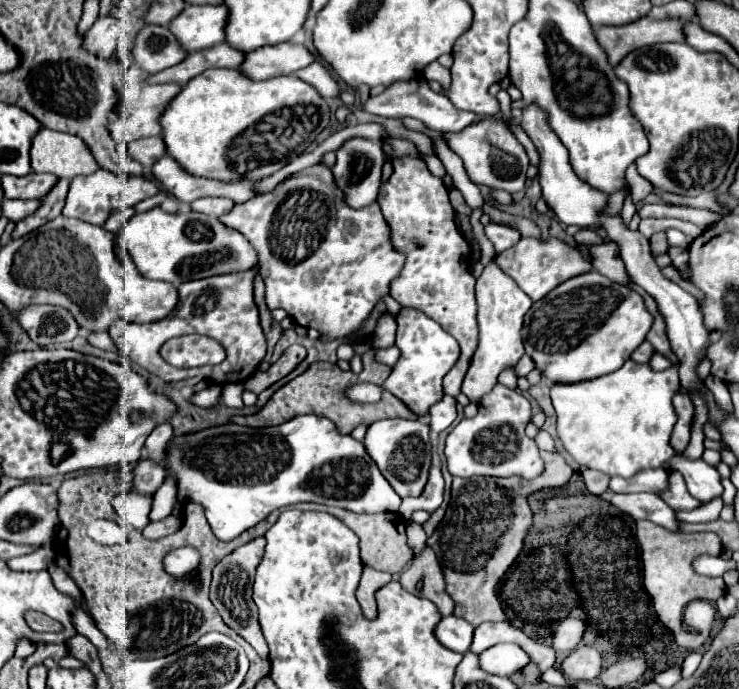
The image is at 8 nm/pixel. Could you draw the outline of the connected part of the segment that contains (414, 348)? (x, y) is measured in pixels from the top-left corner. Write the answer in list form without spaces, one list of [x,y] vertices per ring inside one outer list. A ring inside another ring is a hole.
[[[403,308],[397,316],[397,340],[395,344],[401,350],[401,358],[395,364],[391,376],[385,382],[385,388],[403,398],[403,402],[419,416],[427,414],[427,410],[443,398],[443,376],[453,368],[459,358],[459,346],[453,336],[449,336],[439,324],[427,318],[423,312],[413,308]]]

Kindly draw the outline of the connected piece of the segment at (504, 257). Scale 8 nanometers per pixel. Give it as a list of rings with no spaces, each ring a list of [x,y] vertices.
[[[521,238],[515,246],[499,252],[495,256],[495,264],[507,274],[511,276],[517,286],[533,300],[541,300],[545,294],[549,294],[549,290],[553,290],[555,286],[559,286],[565,278],[573,278],[573,274],[581,274],[585,270],[589,270],[589,262],[585,262],[581,258],[581,254],[577,254],[575,248],[563,244],[557,238],[551,240],[535,240],[535,238]]]

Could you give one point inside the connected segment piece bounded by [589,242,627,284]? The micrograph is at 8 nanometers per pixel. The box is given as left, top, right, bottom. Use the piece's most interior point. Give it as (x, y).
(608, 263)

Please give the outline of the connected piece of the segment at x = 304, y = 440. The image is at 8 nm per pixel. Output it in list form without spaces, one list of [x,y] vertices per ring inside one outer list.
[[[295,416],[271,428],[225,424],[173,438],[167,456],[177,476],[179,502],[203,504],[217,538],[233,540],[273,510],[297,502],[319,502],[353,512],[397,512],[401,498],[381,476],[363,442],[339,434],[329,418]]]

